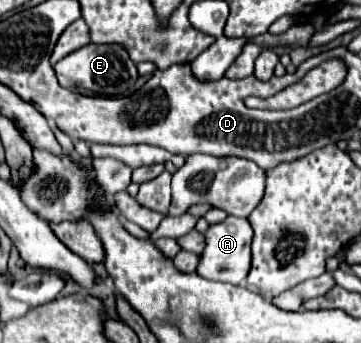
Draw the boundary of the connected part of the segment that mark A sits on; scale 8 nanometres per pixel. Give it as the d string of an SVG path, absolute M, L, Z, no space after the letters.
M227 216L223 222L209 226L205 232L207 246L203 248L203 254L199 258L199 270L197 274L207 280L217 282L229 282L229 284L243 284L243 280L249 274L251 268L251 240L253 240L253 228L247 218Z

